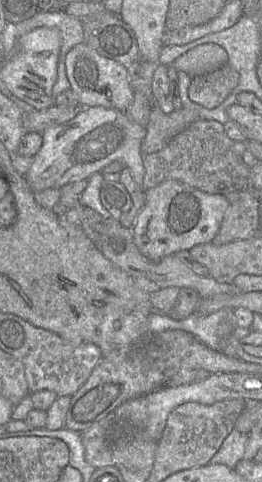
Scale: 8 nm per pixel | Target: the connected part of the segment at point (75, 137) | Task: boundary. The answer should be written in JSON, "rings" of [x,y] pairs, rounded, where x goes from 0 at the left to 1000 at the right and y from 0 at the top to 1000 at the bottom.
{"rings":[[[389,220],[321,224],[240,257],[183,261],[156,276],[160,303],[134,324],[95,371],[126,398],[233,390],[263,378],[336,371],[431,334],[466,336],[538,388],[553,361],[538,299],[557,266],[500,249],[481,232]]]}

